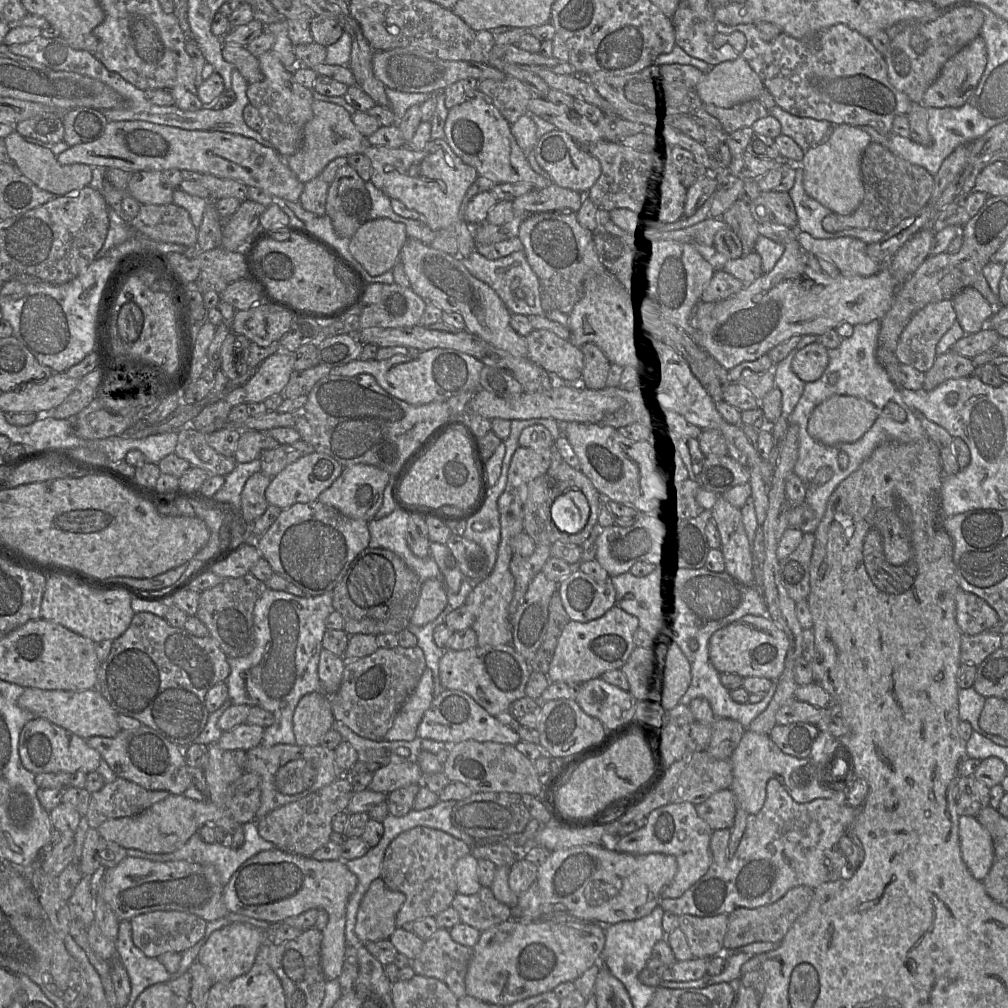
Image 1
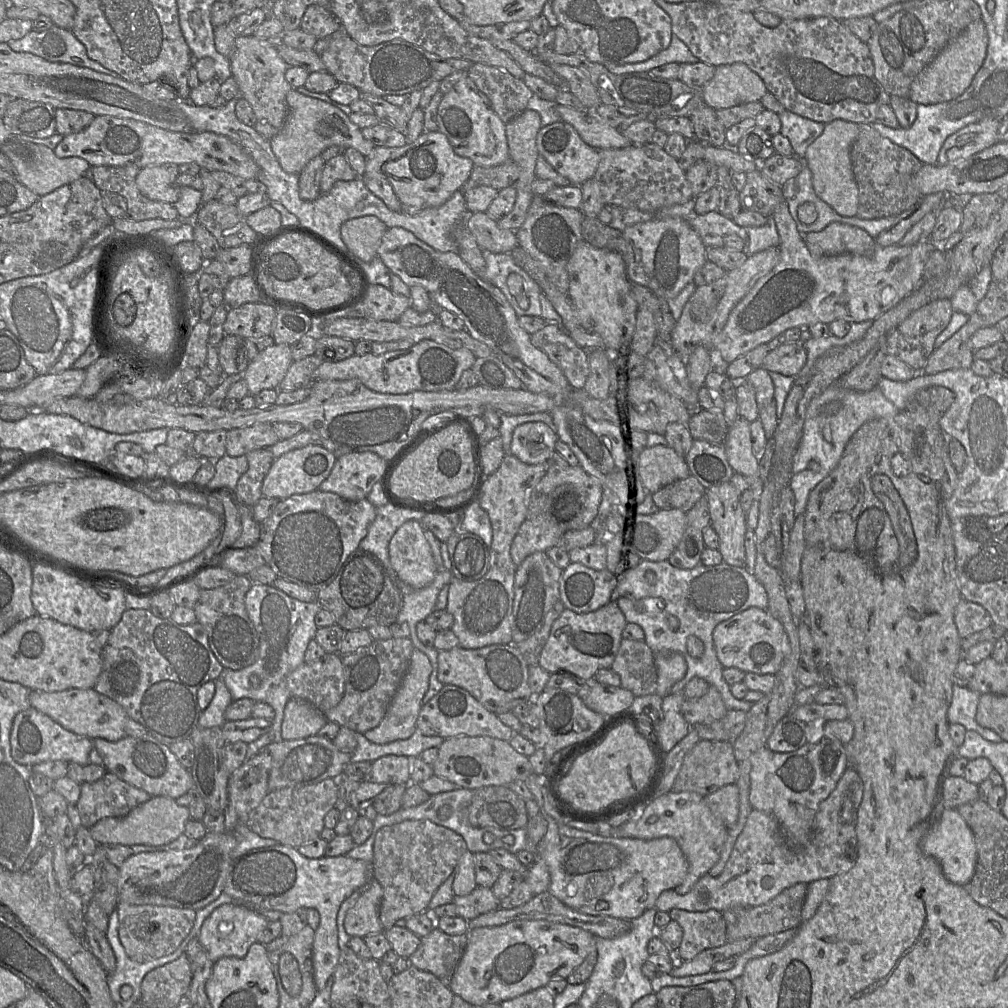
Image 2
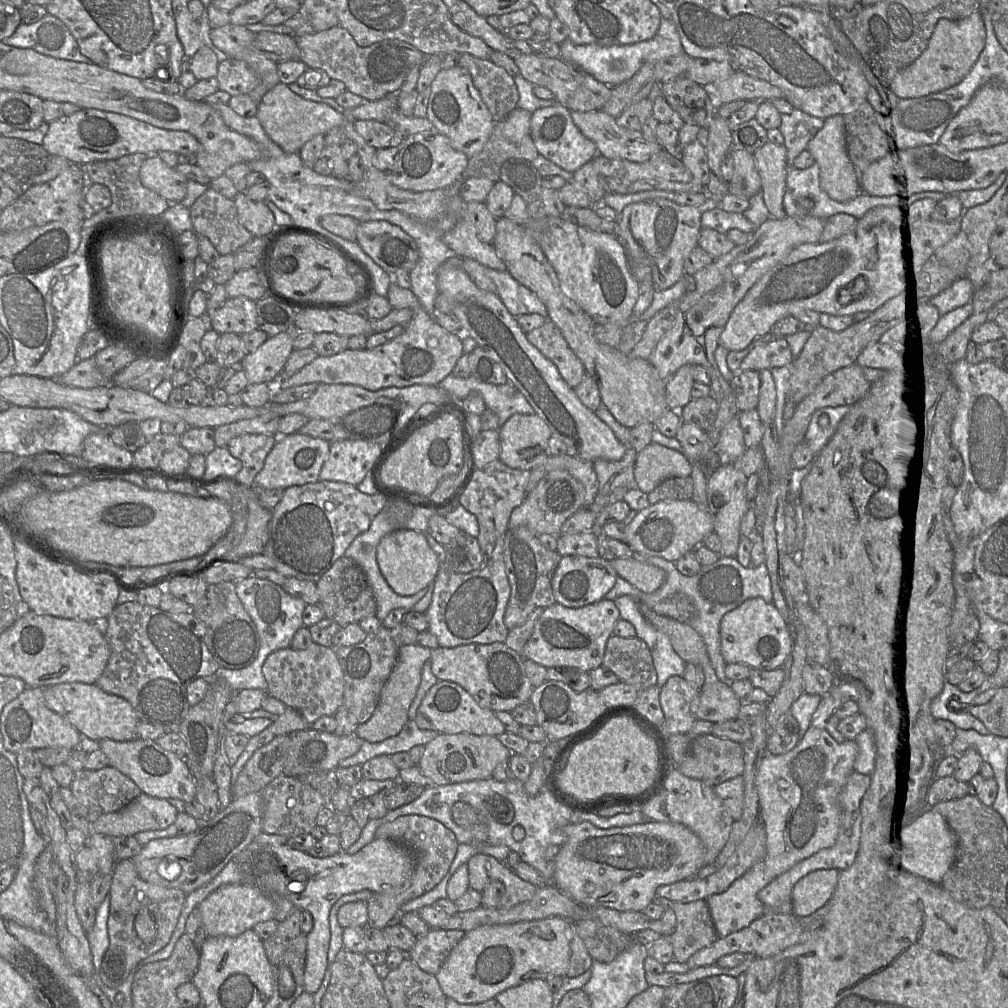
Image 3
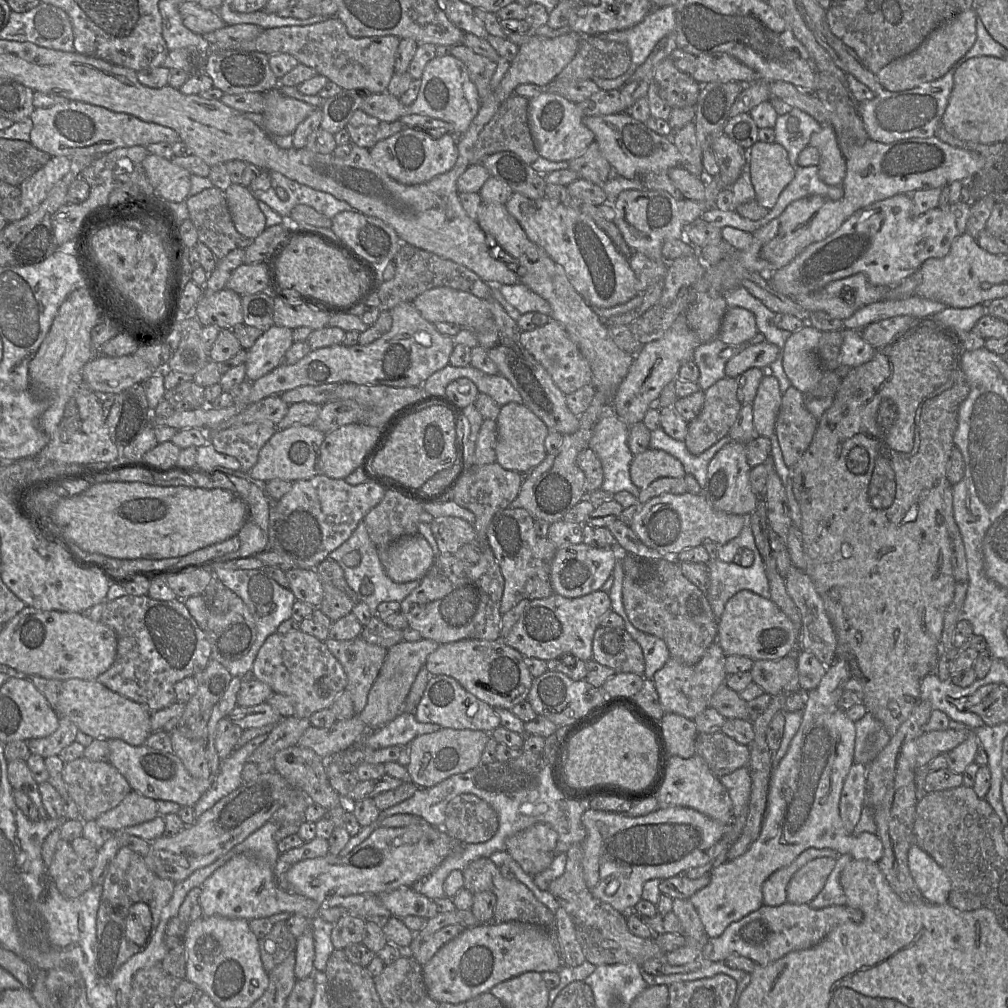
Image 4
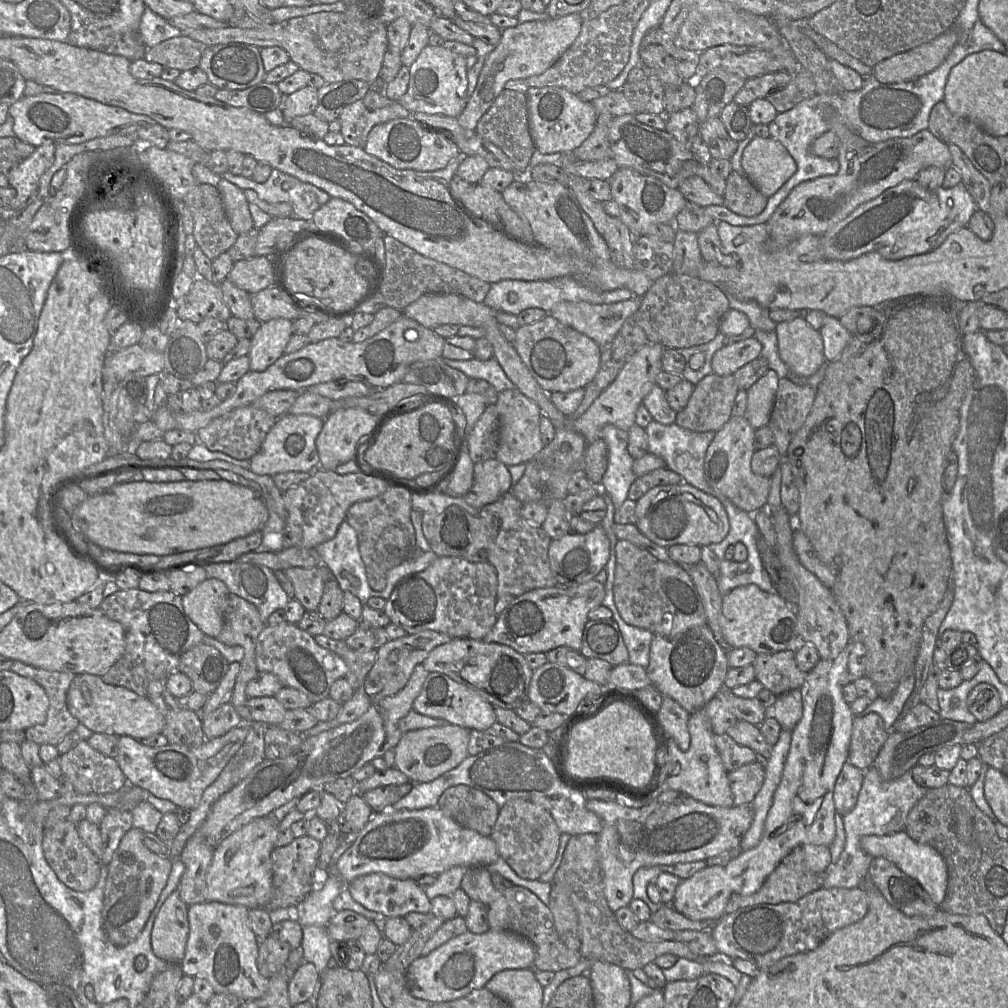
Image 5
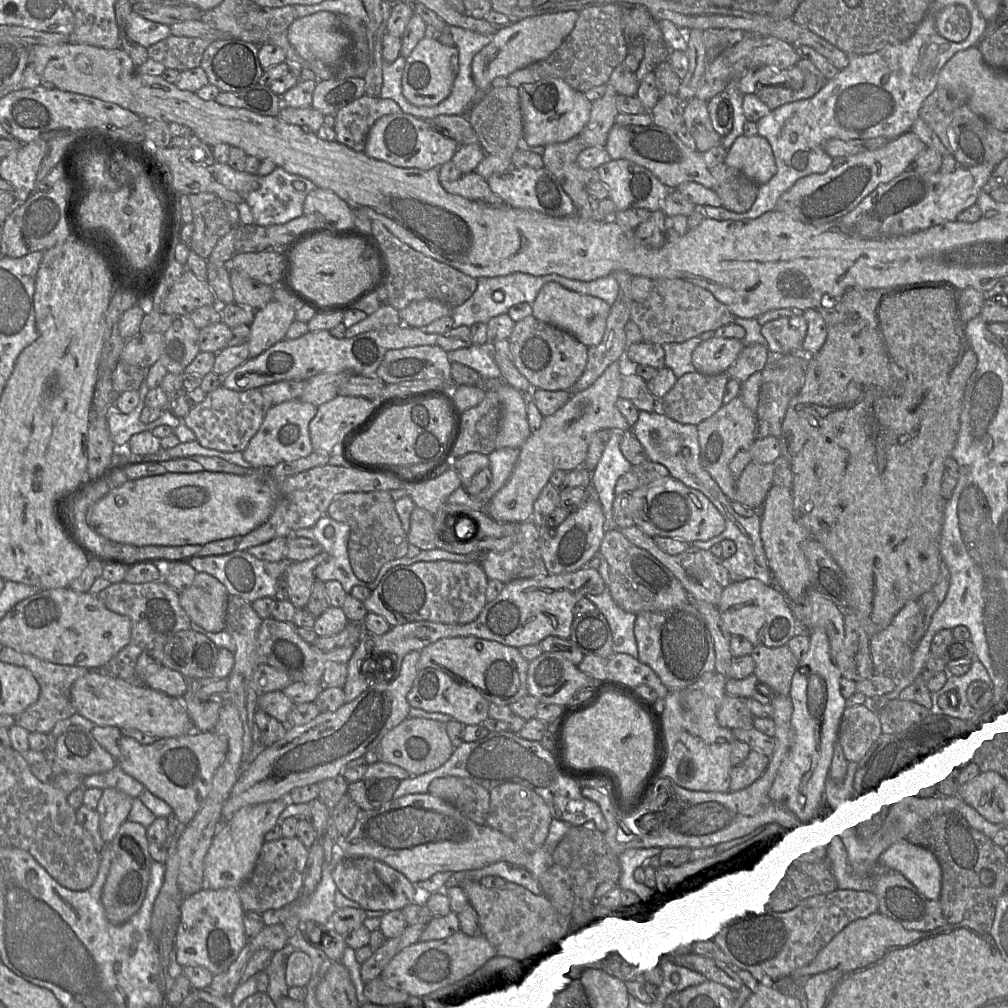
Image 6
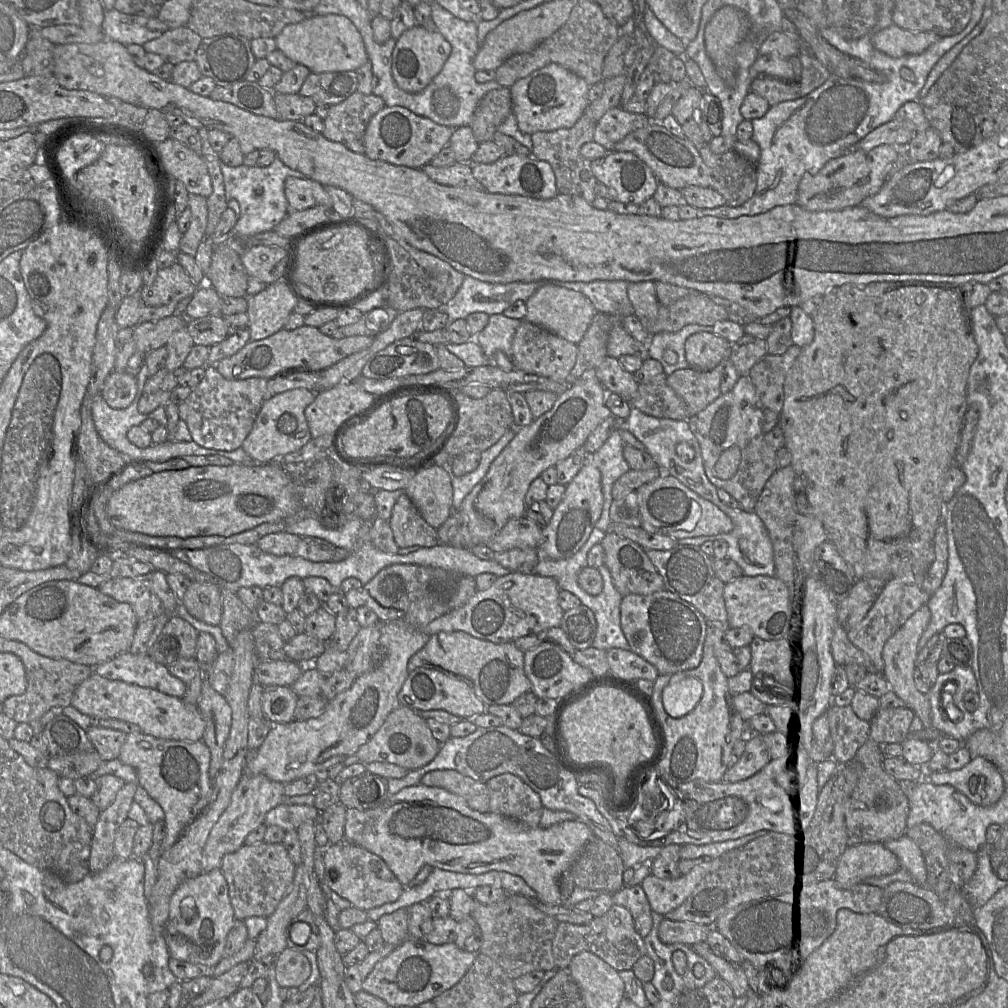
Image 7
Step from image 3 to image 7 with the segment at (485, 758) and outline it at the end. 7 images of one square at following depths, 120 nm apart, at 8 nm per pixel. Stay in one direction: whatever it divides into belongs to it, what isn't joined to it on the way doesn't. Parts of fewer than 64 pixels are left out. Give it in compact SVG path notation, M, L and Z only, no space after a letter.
M399 705L385 719L372 738L356 752L361 763L387 762L407 770L415 770L427 765L439 753L442 744L432 735L424 718L410 707Z

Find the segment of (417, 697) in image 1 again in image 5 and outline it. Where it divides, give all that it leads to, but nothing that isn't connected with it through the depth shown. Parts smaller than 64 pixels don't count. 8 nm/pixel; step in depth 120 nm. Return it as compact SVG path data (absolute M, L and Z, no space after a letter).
M425 630L416 634L408 634L395 640L389 640L378 648L375 664L364 682L364 690L369 696L371 703L377 703L386 697L398 693L407 684L415 666L421 664L432 649L452 639L447 634Z

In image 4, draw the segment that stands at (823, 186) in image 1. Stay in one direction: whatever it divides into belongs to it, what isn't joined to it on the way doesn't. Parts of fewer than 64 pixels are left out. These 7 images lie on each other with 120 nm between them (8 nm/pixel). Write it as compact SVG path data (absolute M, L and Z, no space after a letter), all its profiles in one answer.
M822 125L819 131L811 135L808 145L817 148L819 151L818 175L821 181L830 186L841 186L846 175L846 162L832 125Z

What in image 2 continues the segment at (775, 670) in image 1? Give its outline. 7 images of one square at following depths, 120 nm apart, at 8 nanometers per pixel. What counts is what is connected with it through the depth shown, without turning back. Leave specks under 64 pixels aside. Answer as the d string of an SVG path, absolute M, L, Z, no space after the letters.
M750 607L719 623L713 631L713 642L724 668L737 668L745 673L775 675L790 653L790 642L783 625L768 610L757 607Z

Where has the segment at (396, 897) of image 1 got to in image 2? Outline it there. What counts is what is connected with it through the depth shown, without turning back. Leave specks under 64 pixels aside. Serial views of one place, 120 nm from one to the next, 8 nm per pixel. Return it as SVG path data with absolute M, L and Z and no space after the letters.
M372 878L366 883L365 892L346 913L344 927L351 937L364 938L369 934L384 932L379 918L382 897L383 888L381 884Z

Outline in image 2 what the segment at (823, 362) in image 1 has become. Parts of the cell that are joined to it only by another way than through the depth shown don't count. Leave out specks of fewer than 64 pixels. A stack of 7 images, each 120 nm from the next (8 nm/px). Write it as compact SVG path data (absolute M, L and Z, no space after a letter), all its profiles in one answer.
M802 342L786 343L771 350L764 358L762 368L797 377L807 362L807 351Z

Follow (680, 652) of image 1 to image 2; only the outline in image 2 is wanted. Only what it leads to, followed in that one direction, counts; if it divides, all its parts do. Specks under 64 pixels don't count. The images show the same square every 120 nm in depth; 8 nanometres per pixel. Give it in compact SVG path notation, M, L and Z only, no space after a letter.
M661 651L655 654L658 686L656 694L664 698L671 693L674 684L684 678L687 663L682 654L674 651Z

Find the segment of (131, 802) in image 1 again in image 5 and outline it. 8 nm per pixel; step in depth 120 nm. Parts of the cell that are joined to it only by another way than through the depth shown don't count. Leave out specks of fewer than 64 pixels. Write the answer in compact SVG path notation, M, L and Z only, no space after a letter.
M81 739L78 744L58 757L62 773L72 783L76 792L81 794L106 794L122 790L128 783L116 759L108 757L92 748L87 740Z

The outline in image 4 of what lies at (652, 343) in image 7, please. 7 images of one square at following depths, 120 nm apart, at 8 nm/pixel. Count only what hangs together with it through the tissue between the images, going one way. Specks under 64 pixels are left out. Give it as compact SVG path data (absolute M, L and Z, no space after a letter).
M718 337L709 343L701 344L693 353L692 361L697 364L700 376L697 380L699 387L705 391L718 380L726 377L726 360L721 357L721 351L728 348L739 348L739 344L727 344Z

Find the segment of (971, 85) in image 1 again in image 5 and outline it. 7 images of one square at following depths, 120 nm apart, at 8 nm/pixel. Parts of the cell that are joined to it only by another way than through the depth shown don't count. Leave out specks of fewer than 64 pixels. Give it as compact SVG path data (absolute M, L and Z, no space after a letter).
M952 26L926 43L880 61L872 67L871 76L885 84L915 80L939 67L958 40Z

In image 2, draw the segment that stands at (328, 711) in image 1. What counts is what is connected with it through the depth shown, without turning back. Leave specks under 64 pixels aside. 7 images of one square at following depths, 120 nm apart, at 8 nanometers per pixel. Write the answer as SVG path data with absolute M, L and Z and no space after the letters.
M291 698L284 709L281 735L284 740L297 740L318 735L327 722L326 714L311 703Z

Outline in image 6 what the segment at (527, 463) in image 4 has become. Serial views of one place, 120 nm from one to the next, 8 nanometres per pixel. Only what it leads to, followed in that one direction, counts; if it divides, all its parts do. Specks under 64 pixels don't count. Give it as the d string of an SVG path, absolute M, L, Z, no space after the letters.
M507 383L495 390L501 403L496 449L520 448L532 433L527 419L527 396Z

